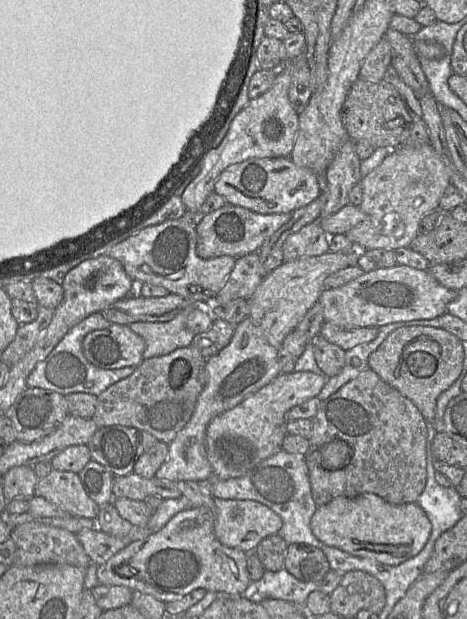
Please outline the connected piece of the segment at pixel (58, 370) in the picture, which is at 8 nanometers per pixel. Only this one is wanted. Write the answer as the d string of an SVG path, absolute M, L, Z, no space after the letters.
M95 312L80 321L70 329L43 361L37 363L27 378L27 386L29 388L37 387L50 390L64 396L77 392L99 396L111 385L130 376L136 367L128 366L119 369L103 369L90 363L83 354L82 341L84 337L94 330L105 329L111 324L100 312Z

